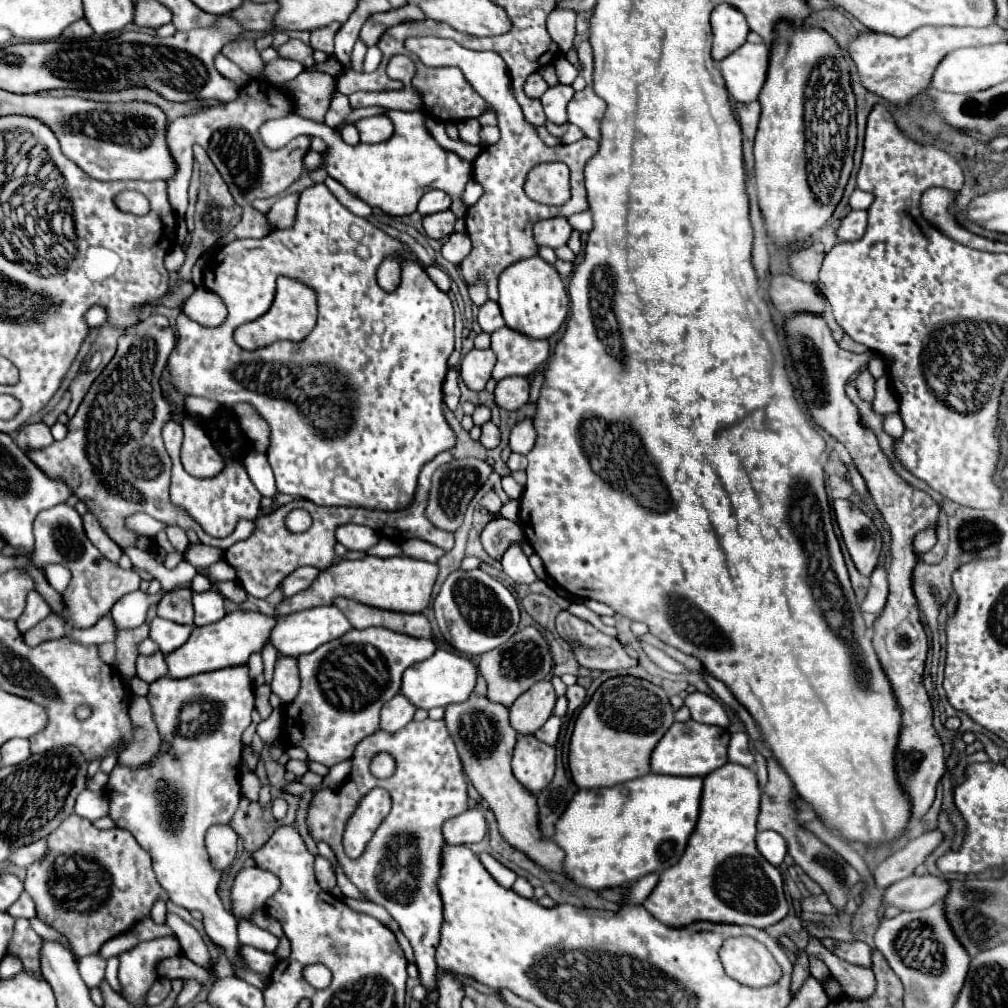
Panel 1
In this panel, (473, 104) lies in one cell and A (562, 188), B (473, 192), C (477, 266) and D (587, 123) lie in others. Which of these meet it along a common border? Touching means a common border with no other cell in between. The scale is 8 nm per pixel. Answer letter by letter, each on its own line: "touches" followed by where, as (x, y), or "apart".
A: apart
B: apart
C: touches (463, 77)
D: apart

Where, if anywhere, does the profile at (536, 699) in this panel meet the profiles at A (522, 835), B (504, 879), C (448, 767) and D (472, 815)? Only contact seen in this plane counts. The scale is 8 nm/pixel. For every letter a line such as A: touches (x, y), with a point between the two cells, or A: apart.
A: touches (510, 722)
B: apart
C: apart
D: apart

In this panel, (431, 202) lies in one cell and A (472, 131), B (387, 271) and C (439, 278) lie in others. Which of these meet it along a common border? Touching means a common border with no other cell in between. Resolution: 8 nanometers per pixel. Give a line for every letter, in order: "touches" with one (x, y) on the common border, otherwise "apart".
A: apart
B: apart
C: apart

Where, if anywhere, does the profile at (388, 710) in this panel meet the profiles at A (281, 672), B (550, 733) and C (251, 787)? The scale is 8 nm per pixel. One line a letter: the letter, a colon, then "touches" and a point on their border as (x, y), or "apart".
A: apart
B: apart
C: apart

